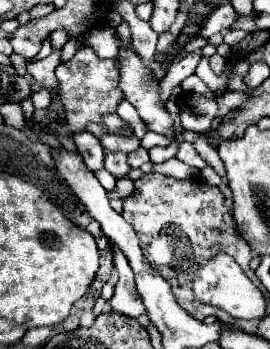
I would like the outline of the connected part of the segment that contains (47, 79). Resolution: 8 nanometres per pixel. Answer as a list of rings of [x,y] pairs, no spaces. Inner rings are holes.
[[[53,50],[51,56],[39,60],[39,62],[27,62],[27,72],[37,80],[55,90],[57,96],[57,78],[55,78],[55,68],[61,62],[61,50]]]

